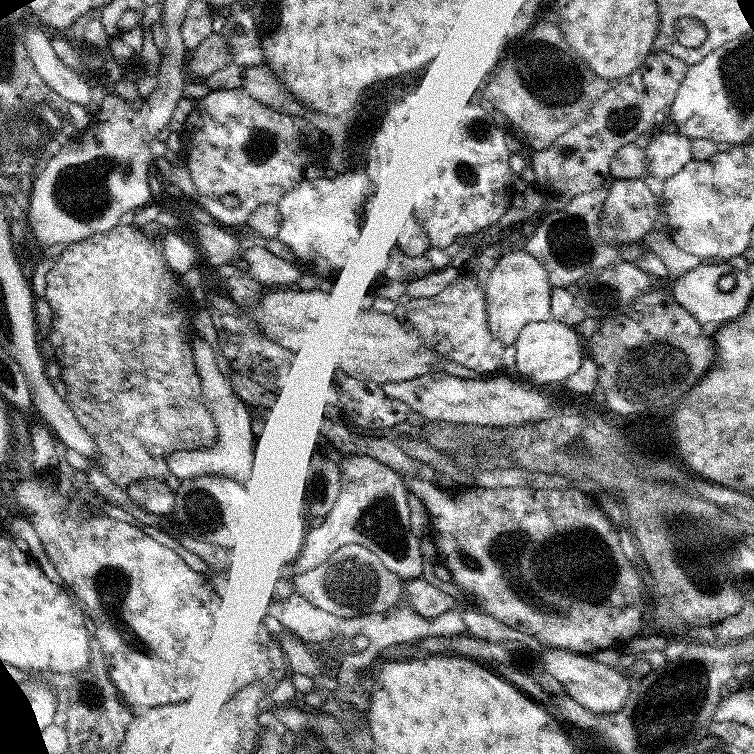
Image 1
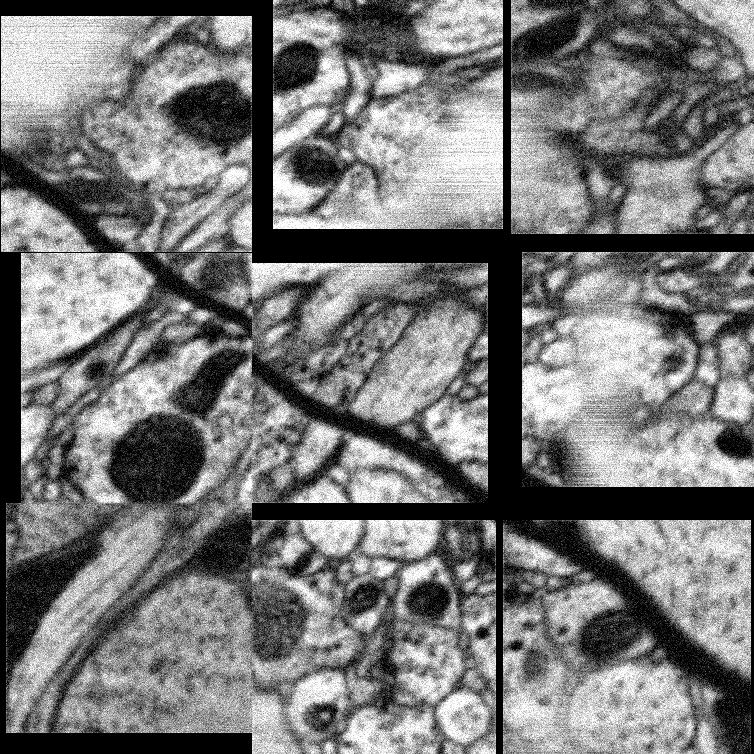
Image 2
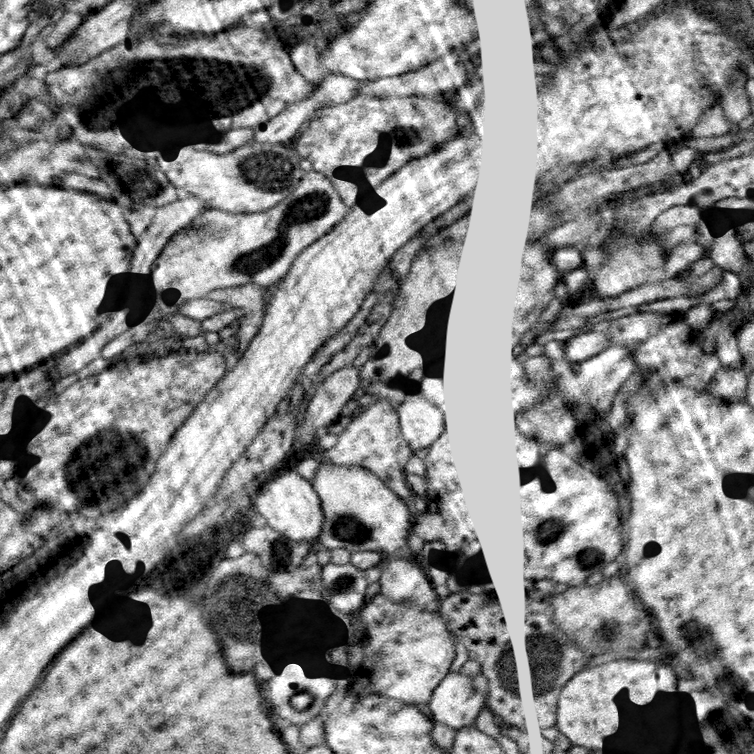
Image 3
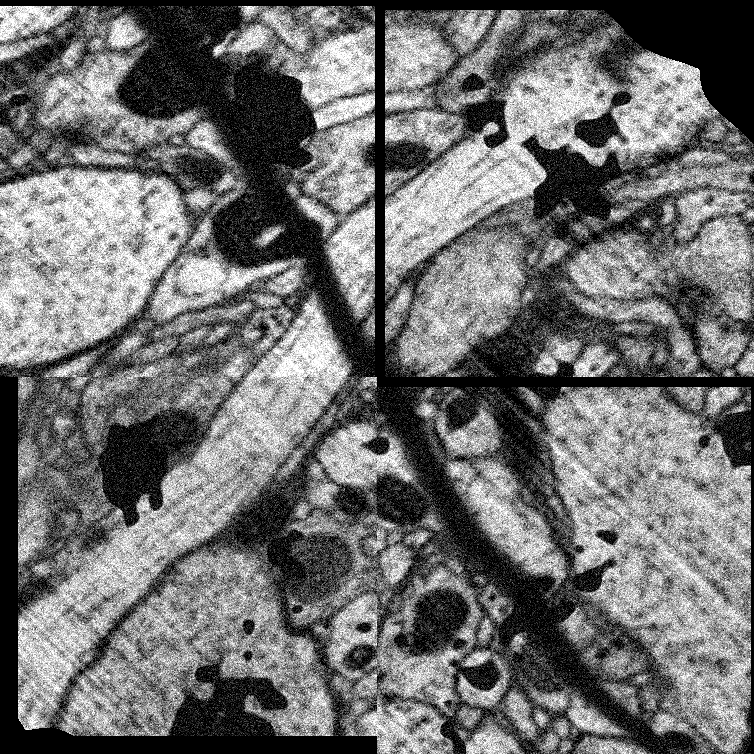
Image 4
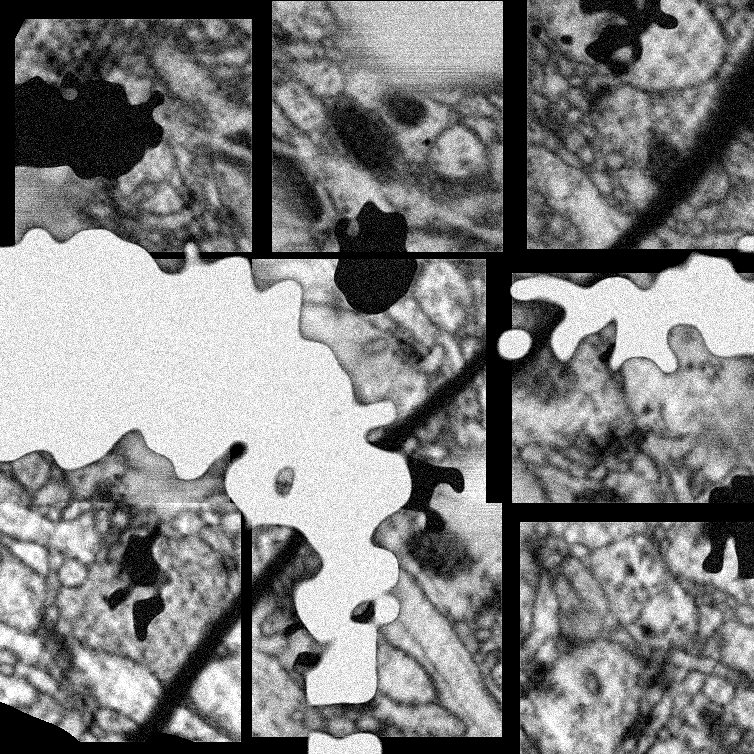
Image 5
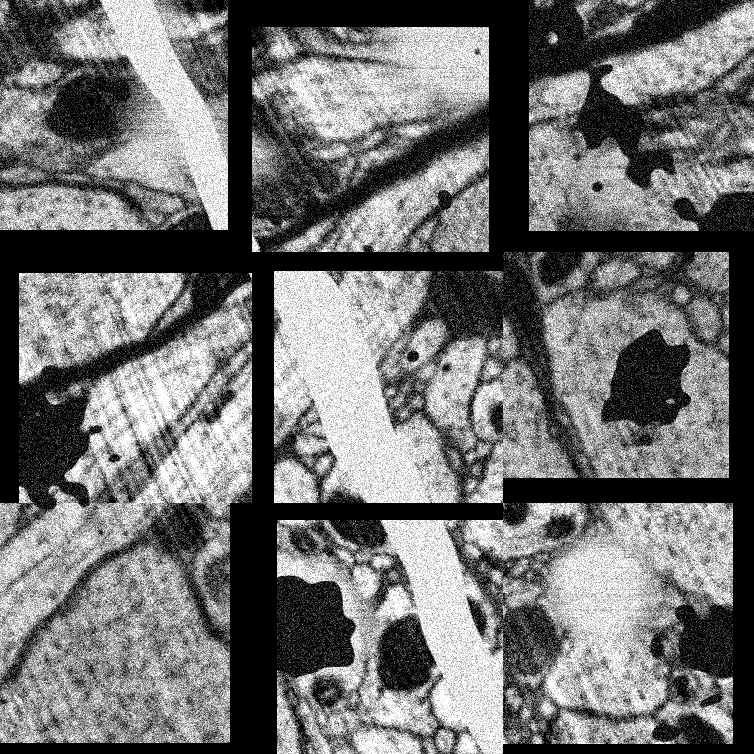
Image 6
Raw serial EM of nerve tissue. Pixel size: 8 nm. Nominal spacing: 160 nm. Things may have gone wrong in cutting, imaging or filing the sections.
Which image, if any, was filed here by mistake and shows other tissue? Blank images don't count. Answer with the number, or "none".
5

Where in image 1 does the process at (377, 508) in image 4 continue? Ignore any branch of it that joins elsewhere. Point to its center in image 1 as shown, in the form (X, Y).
(519, 295)

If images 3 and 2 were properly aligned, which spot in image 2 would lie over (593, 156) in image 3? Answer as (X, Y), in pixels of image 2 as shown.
(569, 147)

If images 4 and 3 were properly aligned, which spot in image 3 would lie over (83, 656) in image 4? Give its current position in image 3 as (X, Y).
(21, 682)

